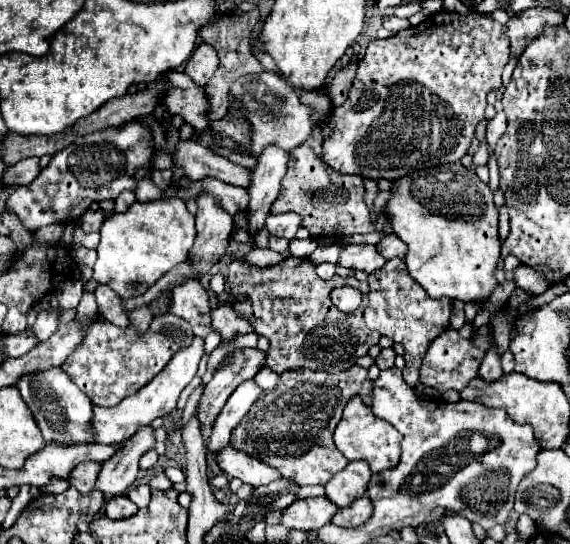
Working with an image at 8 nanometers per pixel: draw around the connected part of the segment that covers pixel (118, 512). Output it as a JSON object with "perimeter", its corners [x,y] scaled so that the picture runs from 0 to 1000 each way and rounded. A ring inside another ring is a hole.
{"perimeter":[[[196,912],[189,923],[186,923],[186,949],[193,956],[214,956],[214,952],[228,952],[242,941],[242,930],[221,912]]]}

